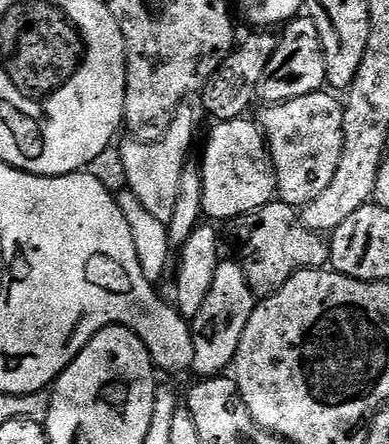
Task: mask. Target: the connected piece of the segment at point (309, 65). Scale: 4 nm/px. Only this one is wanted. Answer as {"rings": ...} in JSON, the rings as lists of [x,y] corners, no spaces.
{"rings":[[[295,17],[281,28],[276,53],[272,53],[272,61],[268,61],[268,69],[264,69],[260,85],[256,85],[256,96],[263,104],[287,103],[290,99],[304,97],[308,93],[316,93],[326,87],[326,54],[322,48],[318,24],[313,18],[302,18]]]}

